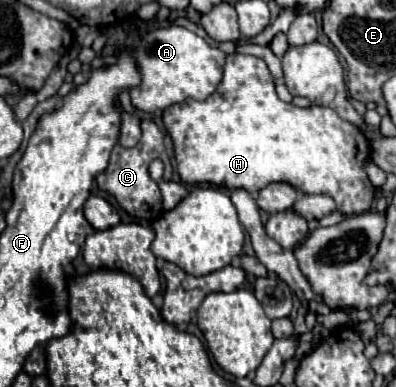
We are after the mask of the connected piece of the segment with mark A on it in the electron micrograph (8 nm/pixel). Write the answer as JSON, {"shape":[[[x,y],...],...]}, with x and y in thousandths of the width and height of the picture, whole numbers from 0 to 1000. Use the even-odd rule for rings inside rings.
{"shape":[[[455,65],[399,70],[369,90],[343,121],[343,152],[359,189],[359,214],[328,230],[333,271],[348,287],[389,292],[409,287],[460,256],[520,256],[545,235],[561,209],[561,173],[571,158],[571,137],[551,121],[525,116],[500,85],[475,80]]]}

